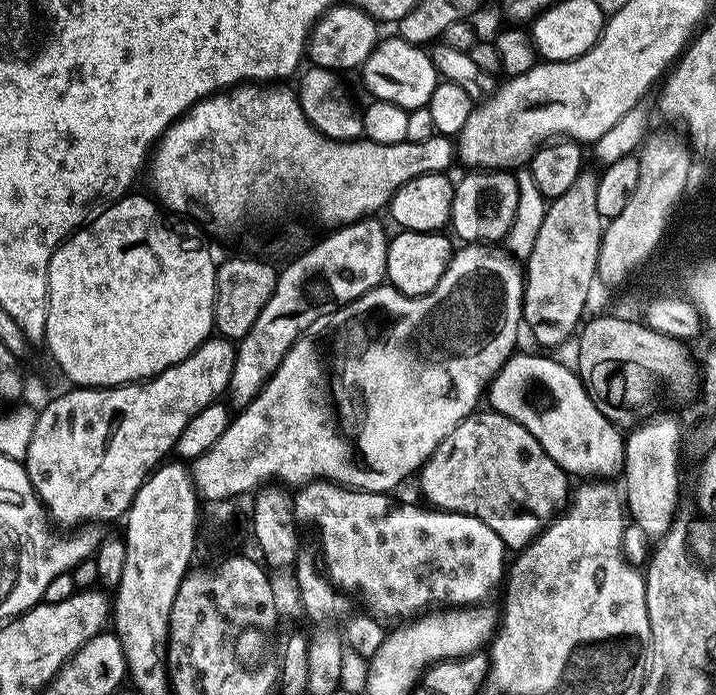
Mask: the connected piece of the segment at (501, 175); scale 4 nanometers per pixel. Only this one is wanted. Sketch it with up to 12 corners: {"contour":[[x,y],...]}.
{"contour":[[472,170],[454,184],[451,231],[500,242],[518,206],[515,175]]}

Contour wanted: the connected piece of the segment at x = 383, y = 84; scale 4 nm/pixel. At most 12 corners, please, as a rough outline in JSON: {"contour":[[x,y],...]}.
{"contour":[[381,39],[362,65],[375,99],[427,106],[438,73],[423,47]]}

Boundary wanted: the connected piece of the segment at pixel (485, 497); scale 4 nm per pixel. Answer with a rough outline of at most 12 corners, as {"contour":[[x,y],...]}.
{"contour":[[460,421],[418,479],[508,550],[552,523],[569,473],[521,424]]}

